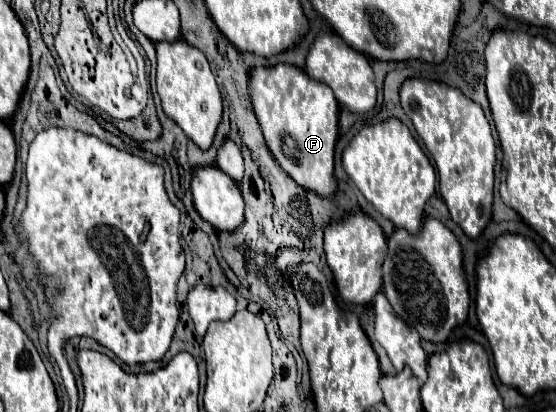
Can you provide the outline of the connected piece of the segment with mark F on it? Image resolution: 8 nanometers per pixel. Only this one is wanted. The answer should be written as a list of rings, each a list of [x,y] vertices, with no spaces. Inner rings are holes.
[[[278,63],[276,67],[256,67],[250,75],[250,97],[254,105],[254,113],[260,121],[266,145],[278,165],[304,189],[318,193],[320,197],[330,197],[336,191],[336,177],[334,177],[334,145],[338,139],[338,101],[332,97],[332,89],[328,85],[320,85],[312,81],[302,69]]]

